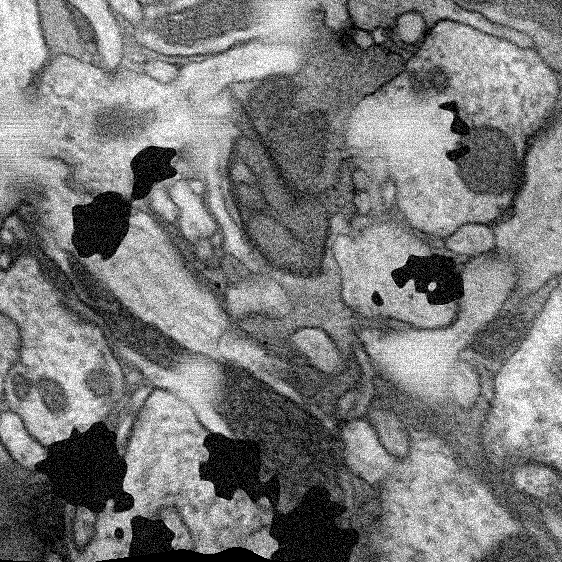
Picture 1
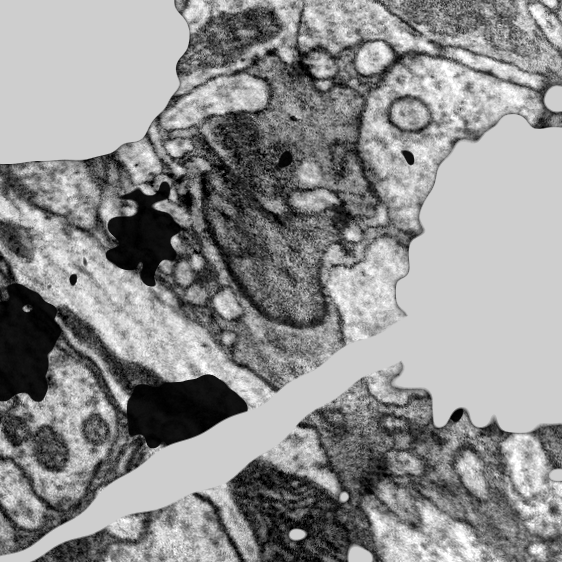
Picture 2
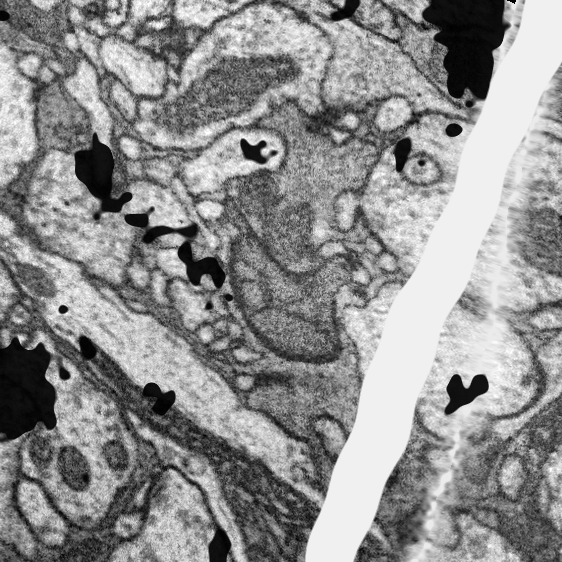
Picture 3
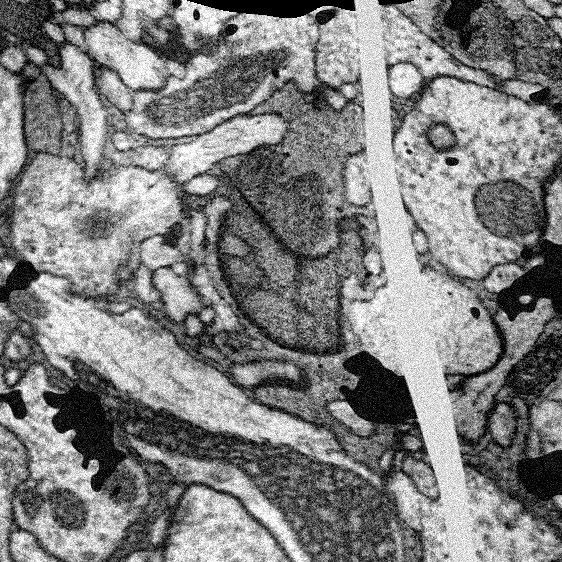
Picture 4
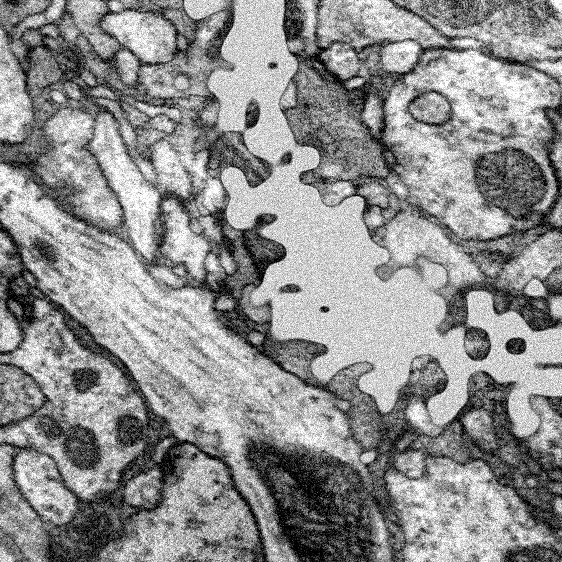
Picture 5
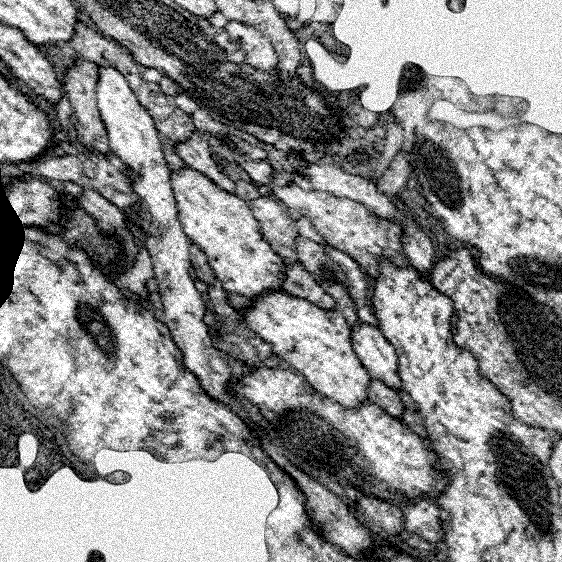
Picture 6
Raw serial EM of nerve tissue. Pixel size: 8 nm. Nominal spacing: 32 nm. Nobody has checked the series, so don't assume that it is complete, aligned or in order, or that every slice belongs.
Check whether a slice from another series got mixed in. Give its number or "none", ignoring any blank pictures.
6

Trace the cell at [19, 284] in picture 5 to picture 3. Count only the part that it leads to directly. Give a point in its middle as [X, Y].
[21, 316]

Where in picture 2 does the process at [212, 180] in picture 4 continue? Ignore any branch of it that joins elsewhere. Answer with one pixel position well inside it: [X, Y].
[178, 148]

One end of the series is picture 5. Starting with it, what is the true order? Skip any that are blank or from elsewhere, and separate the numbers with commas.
5, 2, 3, 4, 1

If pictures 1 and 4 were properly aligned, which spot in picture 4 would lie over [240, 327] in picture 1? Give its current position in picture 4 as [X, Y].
[262, 402]

